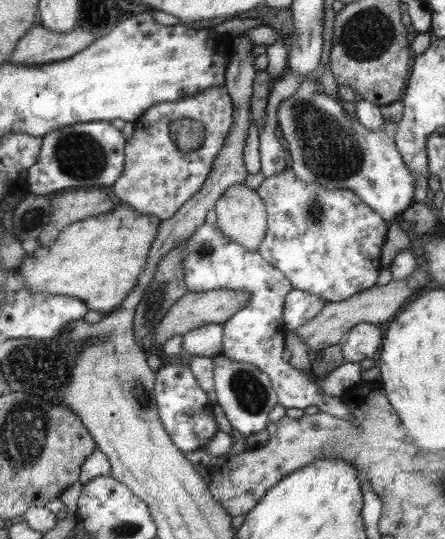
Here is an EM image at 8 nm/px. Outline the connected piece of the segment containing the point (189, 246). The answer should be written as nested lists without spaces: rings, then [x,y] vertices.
[[[202,223],[191,236],[186,238],[182,252],[184,253],[182,261],[184,263],[188,292],[202,293],[215,289],[227,289],[245,290],[249,293],[247,304],[222,325],[221,354],[223,356],[233,359],[235,362],[247,362],[259,367],[259,370],[262,370],[267,375],[267,378],[270,379],[274,389],[278,391],[278,401],[283,408],[299,408],[299,410],[303,410],[307,406],[316,406],[321,412],[331,414],[338,419],[347,419],[349,423],[355,423],[351,420],[349,408],[340,401],[340,397],[325,395],[312,373],[303,373],[301,370],[291,367],[288,362],[283,362],[281,358],[286,332],[282,324],[283,303],[285,302],[285,295],[292,289],[289,279],[282,271],[271,266],[257,251],[248,252],[244,250],[240,244],[232,242],[231,238],[227,238],[217,227],[207,223]]]

